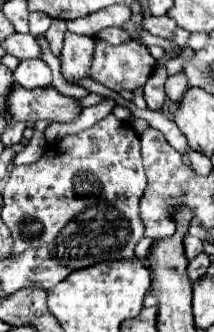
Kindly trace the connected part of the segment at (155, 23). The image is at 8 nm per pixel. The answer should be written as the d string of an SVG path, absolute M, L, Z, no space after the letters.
M150 16L150 18L146 18L146 20L142 22L142 26L144 26L150 34L160 36L160 38L172 38L172 36L174 36L174 30L178 28L176 22L170 20L168 16L160 16L160 18Z

